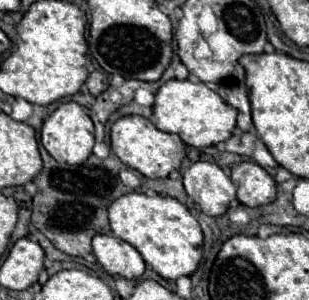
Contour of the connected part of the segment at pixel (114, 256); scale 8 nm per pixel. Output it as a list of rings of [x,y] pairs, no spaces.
[[[97,234],[93,238],[93,254],[111,276],[139,278],[145,272],[145,260],[137,248],[111,234]]]

